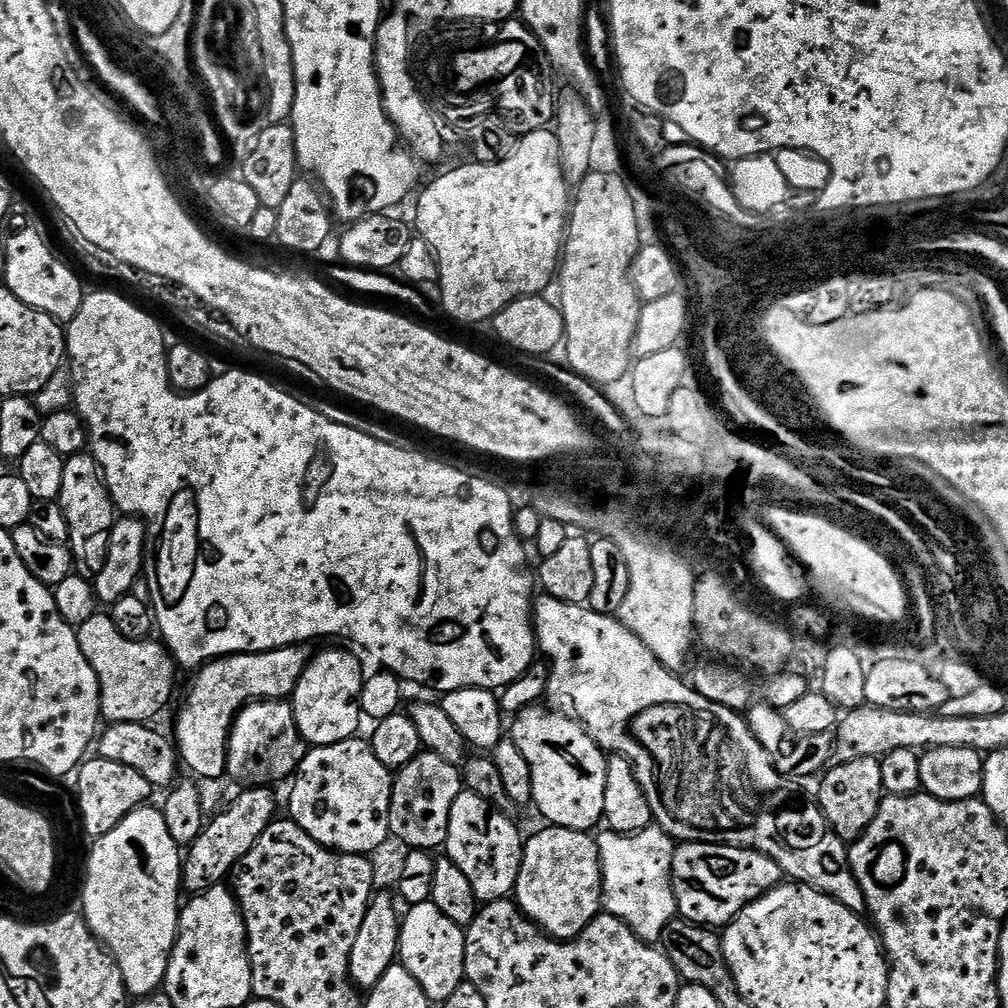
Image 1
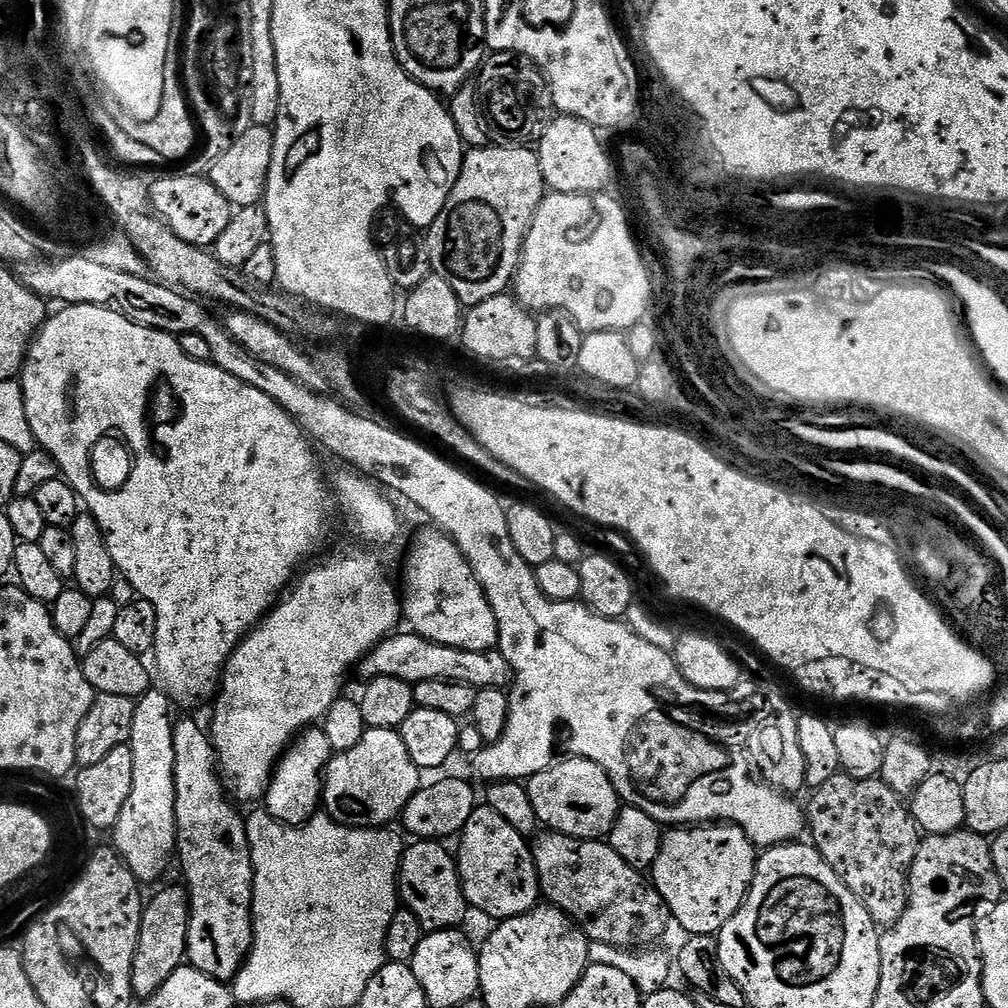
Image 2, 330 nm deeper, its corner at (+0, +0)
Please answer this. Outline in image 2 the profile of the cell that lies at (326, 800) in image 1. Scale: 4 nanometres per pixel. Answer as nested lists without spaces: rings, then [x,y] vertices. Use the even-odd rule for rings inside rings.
[[[368,728],[358,746],[337,752],[323,773],[322,808],[351,828],[382,828],[401,815],[410,798],[422,787],[422,770],[410,758],[406,742],[395,728]]]

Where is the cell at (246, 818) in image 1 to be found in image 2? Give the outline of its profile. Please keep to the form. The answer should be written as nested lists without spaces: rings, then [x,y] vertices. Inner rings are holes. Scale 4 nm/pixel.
[[[183,887],[164,888],[144,905],[142,926],[132,967],[132,995],[136,998],[153,996],[166,978],[185,963],[188,954],[188,927],[192,917],[190,897]]]

